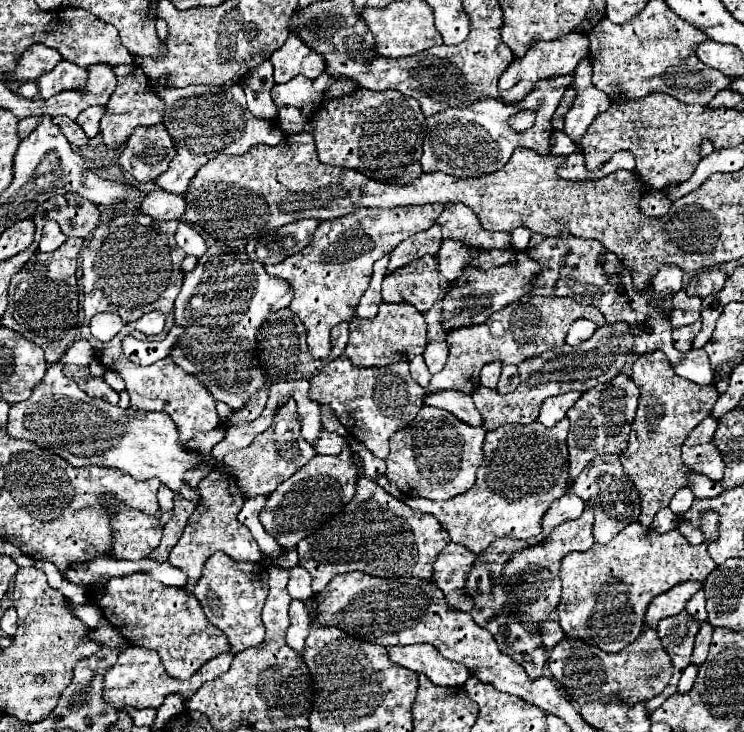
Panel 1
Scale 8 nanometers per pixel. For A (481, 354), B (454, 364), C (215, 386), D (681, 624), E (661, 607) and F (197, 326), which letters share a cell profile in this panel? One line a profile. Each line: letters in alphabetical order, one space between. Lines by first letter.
A B
C F
D
E

